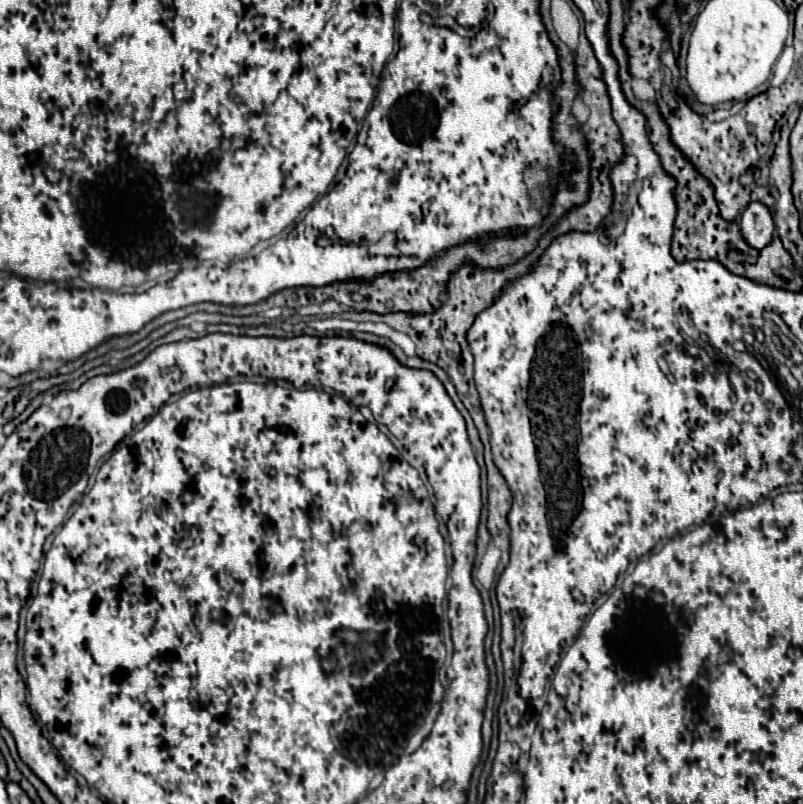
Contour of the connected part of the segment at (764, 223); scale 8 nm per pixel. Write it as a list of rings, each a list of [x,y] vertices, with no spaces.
[[[762,202],[748,204],[740,214],[740,232],[752,248],[766,248],[774,236],[774,220],[770,210]]]

